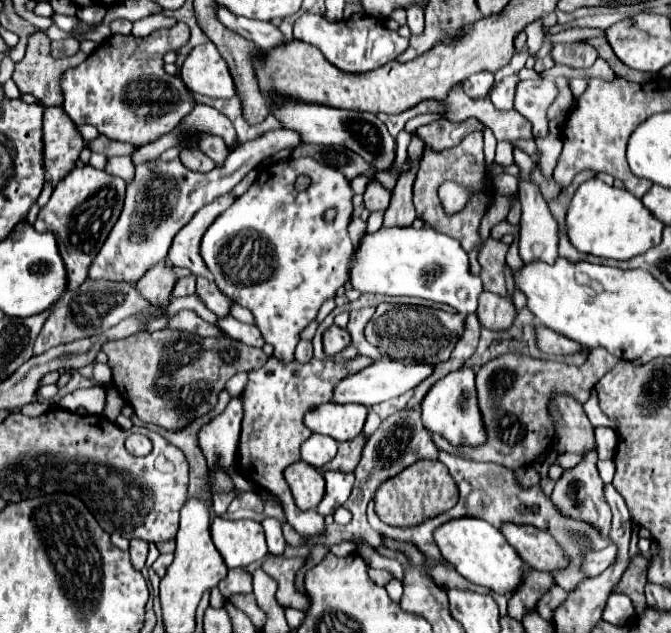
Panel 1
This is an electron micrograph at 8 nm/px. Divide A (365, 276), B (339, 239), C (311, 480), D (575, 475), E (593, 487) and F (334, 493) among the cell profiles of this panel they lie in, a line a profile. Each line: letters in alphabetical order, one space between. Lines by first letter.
A
B
C
D E
F

